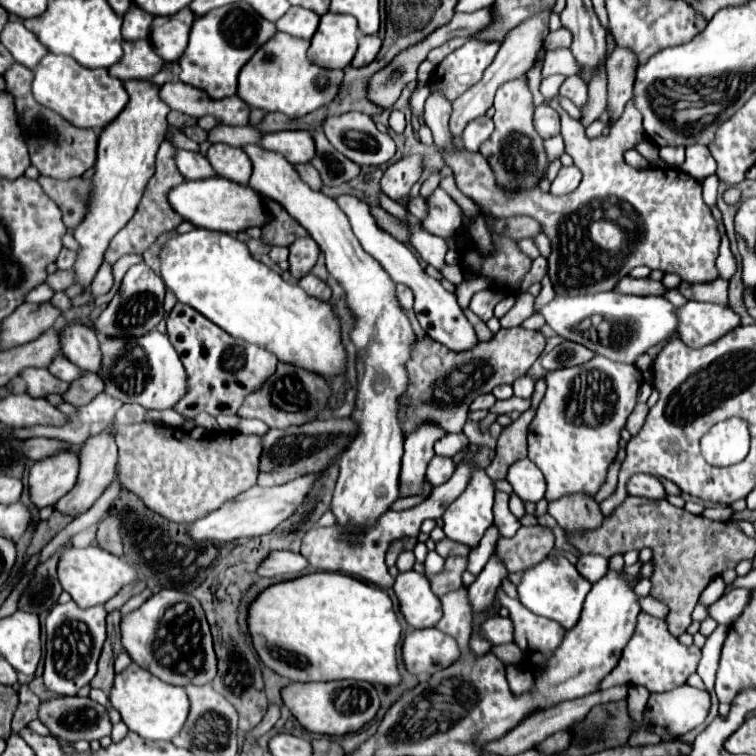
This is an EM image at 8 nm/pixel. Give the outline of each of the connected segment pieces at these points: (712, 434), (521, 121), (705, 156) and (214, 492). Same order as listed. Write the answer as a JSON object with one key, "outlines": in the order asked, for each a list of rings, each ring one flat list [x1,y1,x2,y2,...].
{"outlines":[[[730,418,714,424,700,440,702,456,712,466,732,466,742,462,750,448,750,430,742,418]],[[522,74,518,80,502,84,494,98,494,124,496,130,488,142,482,144,480,154,490,160,490,166,502,188,532,188,546,174,548,160,542,146,542,138,532,126,532,94,528,90,528,78]],[[690,144,686,146,686,162,680,168,696,180,704,180,716,172,716,160,706,146]],[[130,424,120,426,116,432,116,444,118,444,118,472,120,482,126,490,138,494,144,504,158,512,160,516,172,520,172,522,184,522,190,524,192,520,202,518,210,510,220,508,226,500,232,500,234,496,242,494,244,490,252,488,256,484,258,474,258,456,260,456,260,436,246,436,238,432,214,432,200,440,190,438,180,428,166,428,160,424]]]}

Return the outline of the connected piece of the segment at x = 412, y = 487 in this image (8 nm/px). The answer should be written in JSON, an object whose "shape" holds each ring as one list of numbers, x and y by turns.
{"shape":[[422,420,416,428,406,436,404,442,404,458,402,458,402,472,400,472,400,496,420,494,422,480,426,474,426,466,434,456,434,442,446,436,448,432,434,424,434,420]]}

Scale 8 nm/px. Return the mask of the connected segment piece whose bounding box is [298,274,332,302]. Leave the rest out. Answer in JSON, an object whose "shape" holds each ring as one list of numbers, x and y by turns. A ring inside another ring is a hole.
{"shape":[[312,274,300,278,300,280,298,280,298,286,304,288,304,292,308,292,310,296,320,298,320,300,324,300,324,302,328,302,330,296,332,296,332,290,330,290,320,278,316,278,316,276,312,276]]}

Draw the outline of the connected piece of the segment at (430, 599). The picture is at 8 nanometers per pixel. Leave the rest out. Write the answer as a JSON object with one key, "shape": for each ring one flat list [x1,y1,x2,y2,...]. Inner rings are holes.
{"shape":[[414,570,398,574,394,592,398,596,400,610,412,628,430,628,436,626,442,618,442,602,432,592,424,574]]}

